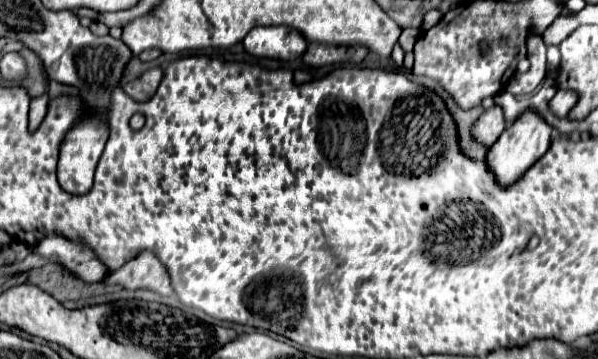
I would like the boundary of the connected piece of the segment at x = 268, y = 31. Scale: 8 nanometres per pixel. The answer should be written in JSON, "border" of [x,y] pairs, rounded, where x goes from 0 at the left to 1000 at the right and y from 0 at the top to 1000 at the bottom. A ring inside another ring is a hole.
{"border":[[[478,70],[425,75],[408,109],[408,131],[418,153],[428,159],[492,170],[508,153],[515,114],[502,86],[492,86]]]}

